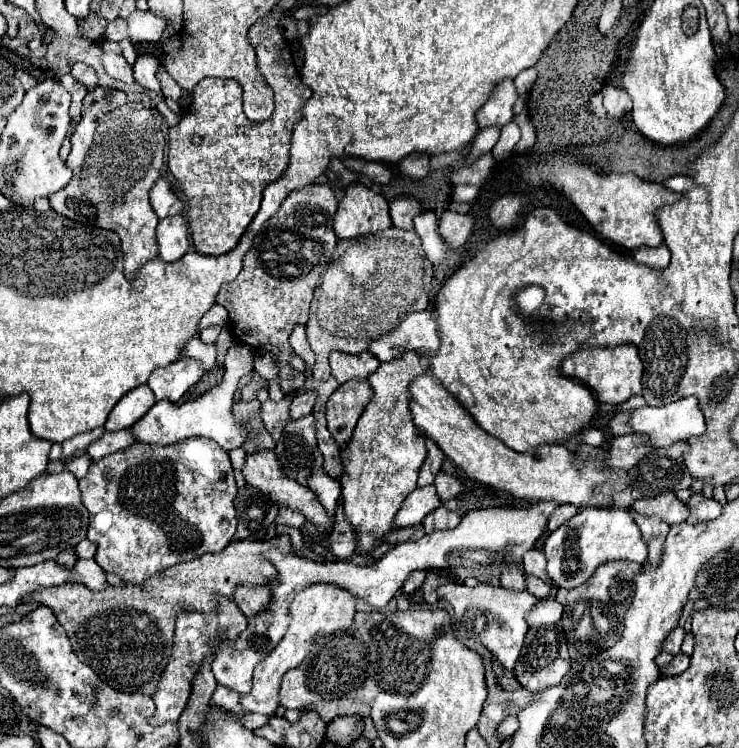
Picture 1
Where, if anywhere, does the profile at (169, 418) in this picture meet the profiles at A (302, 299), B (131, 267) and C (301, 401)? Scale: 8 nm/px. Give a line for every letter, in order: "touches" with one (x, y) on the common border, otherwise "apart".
A: touches (247, 345)
B: apart
C: apart

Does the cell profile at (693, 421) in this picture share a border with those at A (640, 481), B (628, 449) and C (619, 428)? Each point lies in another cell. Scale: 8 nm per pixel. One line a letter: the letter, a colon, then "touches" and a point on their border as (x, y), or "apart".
A: touches (671, 444)
B: touches (646, 436)
C: touches (629, 422)

